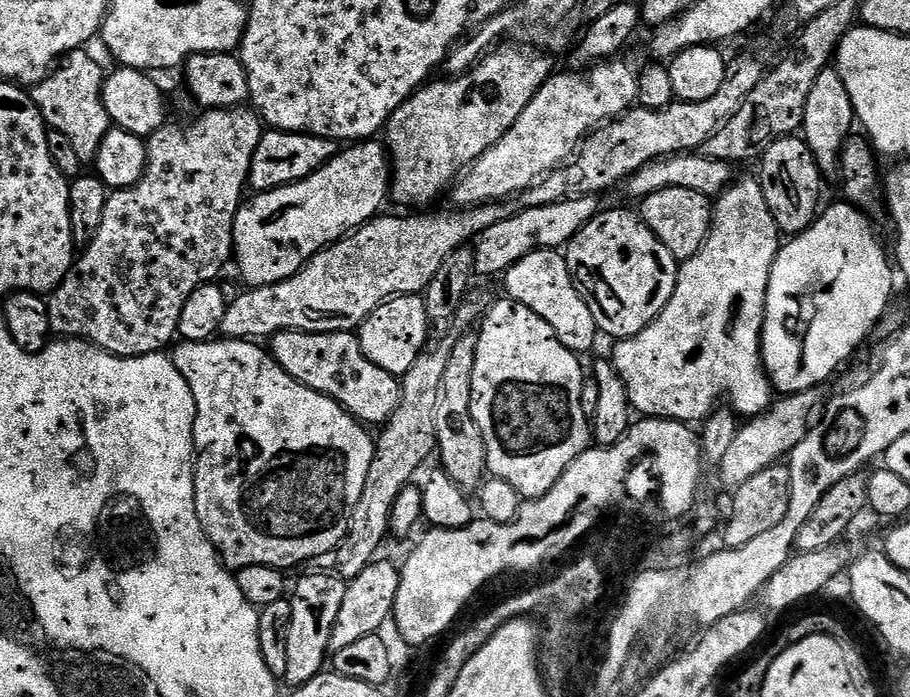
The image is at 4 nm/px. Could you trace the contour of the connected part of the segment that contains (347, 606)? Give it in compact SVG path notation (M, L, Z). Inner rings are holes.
M377 558L352 580L347 581L348 589L342 597L342 607L334 621L334 630L330 630L329 653L343 650L345 646L360 641L367 636L377 635L384 623L393 619L400 585L400 568L390 561Z

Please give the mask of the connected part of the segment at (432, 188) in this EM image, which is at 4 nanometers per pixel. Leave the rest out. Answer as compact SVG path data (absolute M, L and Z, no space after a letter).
M499 48L489 51L467 72L448 78L452 80L433 79L425 83L409 96L406 103L398 106L398 110L394 110L386 125L391 203L428 204L438 199L444 187L446 192L461 173L471 168L479 156L486 154L486 150L494 147L506 130L518 122L522 110L530 106L534 94L538 94L538 90L542 90L542 86L554 74L551 58L536 48Z

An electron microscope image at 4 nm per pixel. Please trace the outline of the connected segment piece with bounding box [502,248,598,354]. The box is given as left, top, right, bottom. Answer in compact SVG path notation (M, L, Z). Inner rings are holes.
M539 248L526 258L514 262L502 277L507 299L518 302L528 309L534 310L542 322L550 325L550 330L558 334L558 342L571 352L585 354L596 344L598 329L594 322L594 314L590 314L590 306L582 302L582 294L574 286L568 269L568 257L563 251L555 248Z

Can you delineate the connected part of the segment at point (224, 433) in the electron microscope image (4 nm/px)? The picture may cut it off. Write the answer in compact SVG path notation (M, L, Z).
M213 338L203 340L200 344L177 343L171 349L170 355L174 366L178 368L178 374L186 378L190 386L190 394L194 394L196 417L192 427L192 447L196 465L194 478L196 513L198 522L202 522L202 530L207 534L208 541L216 547L221 561L229 569L266 566L289 570L288 568L294 567L295 564L304 564L312 559L315 561L328 552L333 552L344 541L350 526L350 518L354 514L354 506L358 506L358 498L362 498L362 486L366 486L366 478L370 474L370 462L374 458L376 446L373 437L371 435L368 437L369 429L359 420L355 420L341 404L318 394L310 386L290 378L290 374L282 370L282 366L272 356L271 351L267 347L260 347L264 346L251 340Z

